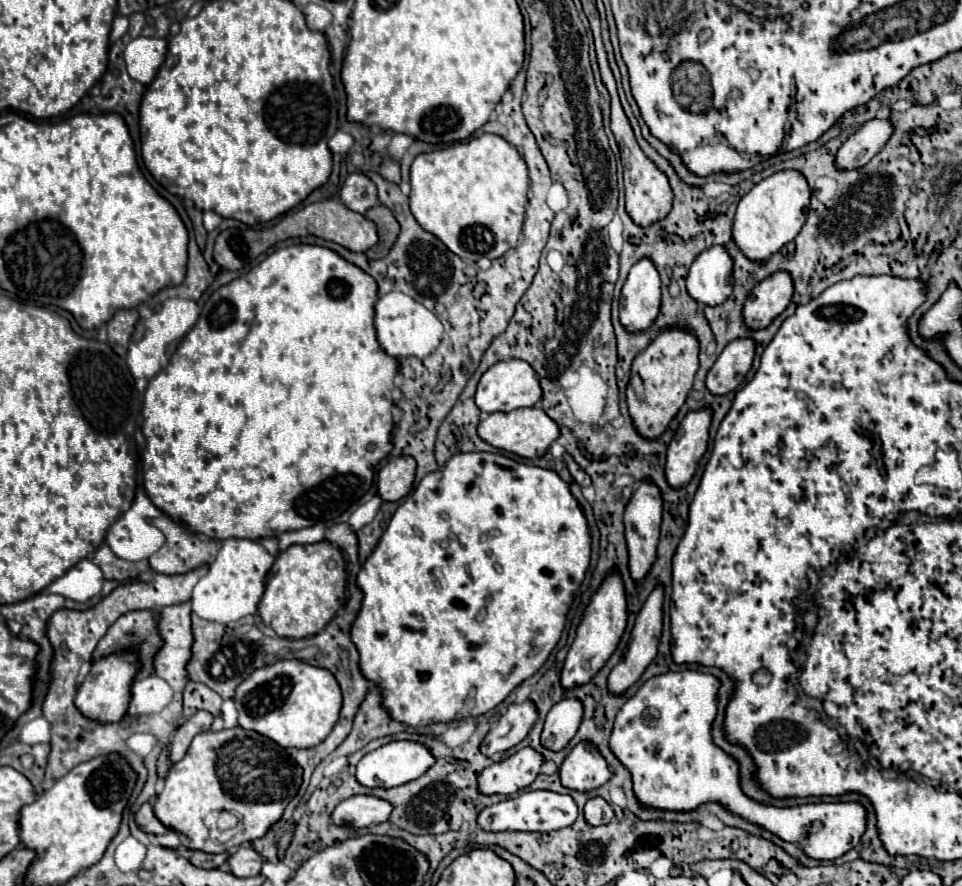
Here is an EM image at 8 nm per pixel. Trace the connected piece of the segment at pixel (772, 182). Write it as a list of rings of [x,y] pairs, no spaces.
[[[780,170],[762,182],[754,184],[754,188],[742,196],[736,218],[734,218],[734,240],[738,248],[750,260],[766,260],[776,254],[784,244],[788,244],[808,218],[810,206],[810,186],[806,178],[796,170]]]

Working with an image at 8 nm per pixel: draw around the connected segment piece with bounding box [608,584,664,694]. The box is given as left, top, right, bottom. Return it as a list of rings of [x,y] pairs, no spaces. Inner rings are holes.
[[[658,584],[652,594],[646,598],[642,610],[638,612],[636,618],[636,626],[632,630],[632,640],[628,644],[628,650],[624,654],[624,658],[612,668],[610,676],[608,676],[608,688],[612,694],[624,694],[626,688],[630,688],[640,676],[642,672],[648,668],[648,664],[652,662],[652,658],[656,656],[658,650],[658,642],[660,642],[660,634],[662,634],[662,602],[664,602],[664,586]]]

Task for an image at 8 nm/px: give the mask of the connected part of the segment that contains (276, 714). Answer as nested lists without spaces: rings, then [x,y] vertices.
[[[280,660],[254,670],[236,688],[234,702],[242,728],[260,732],[284,748],[312,748],[332,732],[342,708],[342,690],[330,670],[310,666],[302,660]]]

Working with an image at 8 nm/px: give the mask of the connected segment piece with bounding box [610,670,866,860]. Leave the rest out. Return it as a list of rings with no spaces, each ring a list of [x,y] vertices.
[[[694,670],[684,672],[664,672],[648,678],[638,692],[626,700],[626,704],[616,714],[610,748],[620,758],[620,762],[630,770],[634,780],[634,792],[644,806],[664,808],[664,810],[694,810],[704,802],[720,802],[728,806],[734,814],[746,818],[748,822],[760,824],[772,834],[778,834],[786,842],[798,842],[804,852],[816,860],[834,860],[844,852],[852,850],[866,830],[866,808],[858,802],[818,802],[800,804],[790,808],[778,808],[770,804],[756,802],[748,798],[740,788],[740,764],[726,754],[712,740],[712,720],[718,712],[718,690],[720,680],[712,674],[700,674]]]

